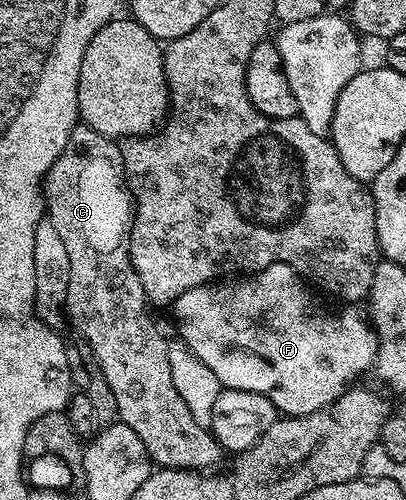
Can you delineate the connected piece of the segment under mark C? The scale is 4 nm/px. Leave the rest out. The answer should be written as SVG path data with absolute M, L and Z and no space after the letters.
M74 128L63 154L59 154L45 175L43 195L47 218L63 237L67 258L71 258L71 282L67 286L65 303L67 320L81 331L82 338L86 340L82 341L95 354L97 365L103 370L103 378L107 378L107 386L111 386L111 394L115 394L117 420L139 434L154 465L187 468L199 473L216 469L213 467L223 457L222 446L206 425L195 422L191 410L187 410L187 402L183 402L183 398L179 398L179 390L175 390L169 361L170 345L165 344L149 317L143 282L139 282L139 274L135 274L135 266L131 266L128 243L123 242L131 227L133 205L125 183L125 167L118 141L99 134L93 128Z

